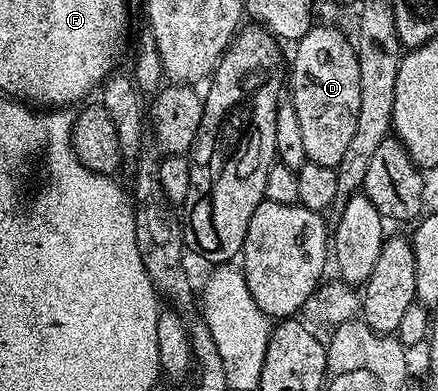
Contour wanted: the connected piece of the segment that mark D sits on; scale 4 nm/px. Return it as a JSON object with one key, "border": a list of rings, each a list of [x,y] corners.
{"border":[[[312,28],[294,45],[295,57],[289,60],[289,103],[297,110],[305,154],[312,164],[336,169],[349,148],[361,107],[361,77],[358,70],[356,45],[339,28]]]}

